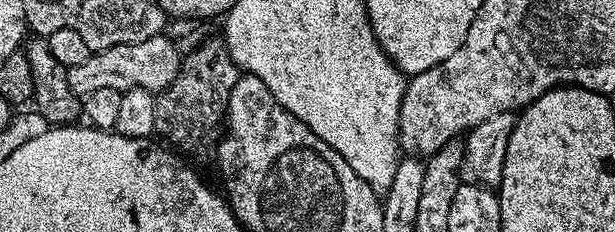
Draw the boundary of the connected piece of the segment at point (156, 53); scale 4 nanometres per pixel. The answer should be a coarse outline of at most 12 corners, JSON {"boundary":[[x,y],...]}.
{"boundary":[[162,34],[90,52],[68,68],[79,98],[100,87],[154,94],[183,52]]}

